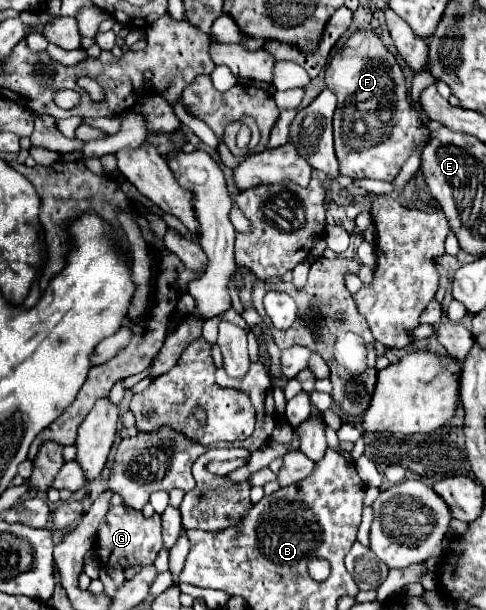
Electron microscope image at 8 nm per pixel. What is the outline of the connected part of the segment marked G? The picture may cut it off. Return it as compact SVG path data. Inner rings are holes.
M123 505L109 509L97 531L97 559L107 569L125 571L133 565L151 565L161 551L161 517L143 517L141 511L127 509Z

